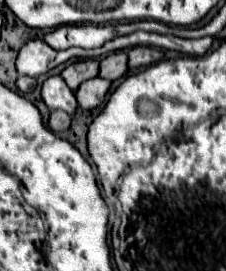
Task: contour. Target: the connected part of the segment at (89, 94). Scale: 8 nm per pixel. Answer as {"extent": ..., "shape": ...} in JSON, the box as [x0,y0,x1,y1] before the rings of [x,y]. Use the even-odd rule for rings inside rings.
{"extent":[76,78,110,110],"shape":[[[92,78],[92,80],[86,80],[80,90],[76,92],[76,98],[78,98],[78,106],[84,108],[84,110],[92,110],[96,106],[100,106],[106,98],[110,90],[110,82],[108,80],[102,80],[102,78]]]}

